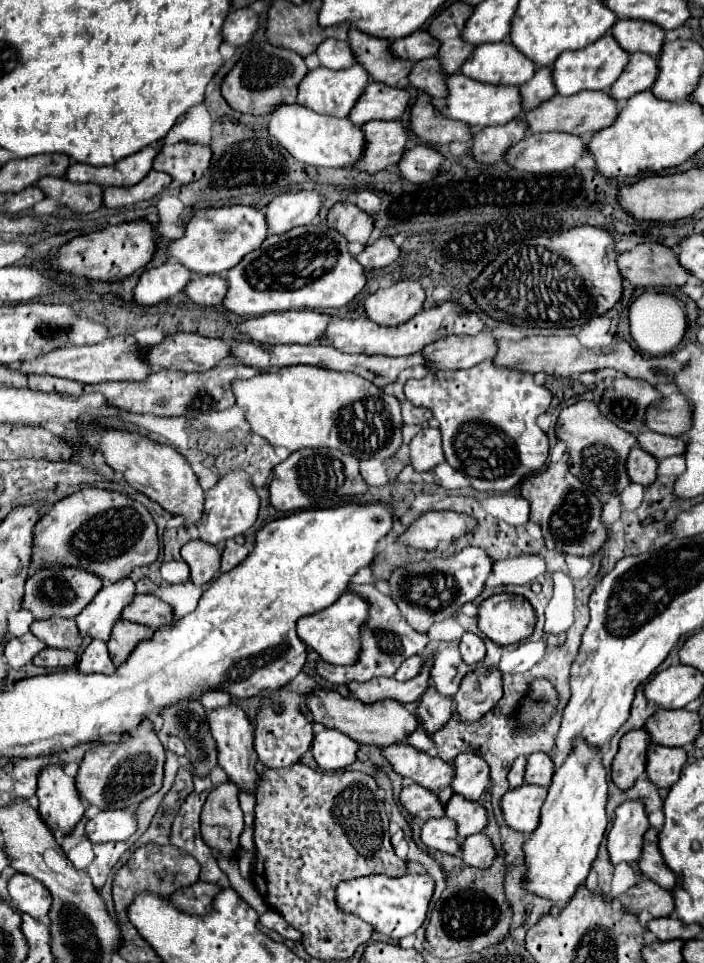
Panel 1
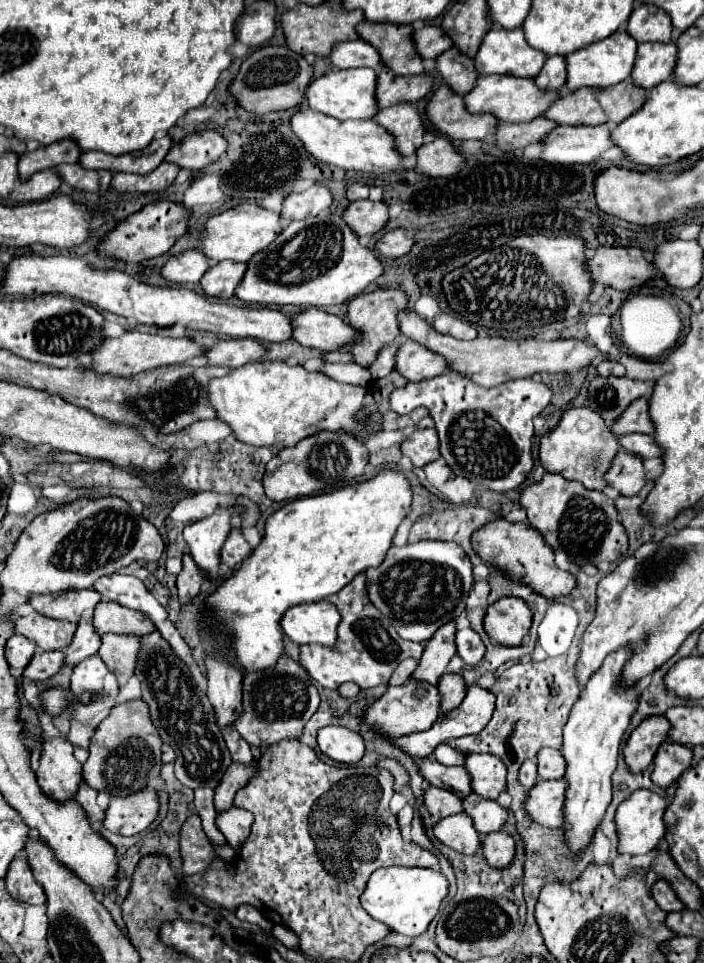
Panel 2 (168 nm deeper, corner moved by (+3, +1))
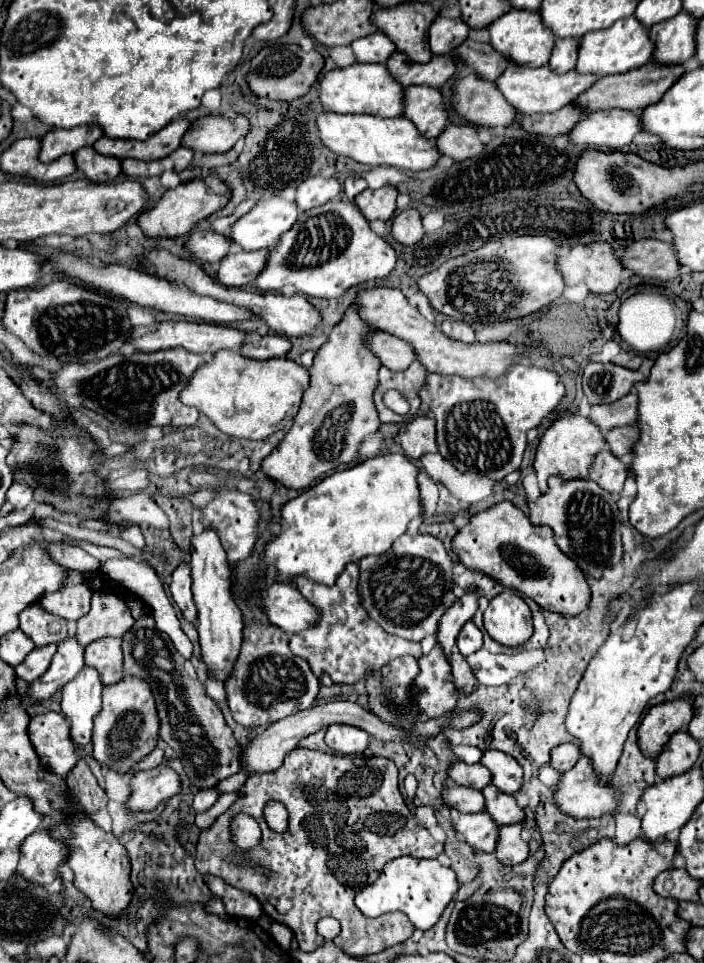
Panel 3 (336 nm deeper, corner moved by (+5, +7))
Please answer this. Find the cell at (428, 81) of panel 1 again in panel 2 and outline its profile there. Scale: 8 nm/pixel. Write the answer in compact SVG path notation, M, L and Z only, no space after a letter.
M455 46L437 58L437 70L441 72L443 80L451 86L451 90L455 90L461 96L471 92L479 78L475 60L461 54Z

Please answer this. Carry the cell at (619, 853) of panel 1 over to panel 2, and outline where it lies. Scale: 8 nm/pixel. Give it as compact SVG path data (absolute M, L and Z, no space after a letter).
M637 790L627 800L621 802L617 808L617 832L619 832L619 852L621 854L647 854L659 846L659 842L665 838L665 810L671 804L669 798L651 792L651 790Z

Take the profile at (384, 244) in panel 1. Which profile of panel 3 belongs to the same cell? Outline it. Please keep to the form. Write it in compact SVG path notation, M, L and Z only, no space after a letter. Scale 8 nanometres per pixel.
M405 210L401 214L395 216L393 226L391 226L391 236L403 244L403 246L411 246L417 244L423 238L423 226L421 226L421 216L417 210Z

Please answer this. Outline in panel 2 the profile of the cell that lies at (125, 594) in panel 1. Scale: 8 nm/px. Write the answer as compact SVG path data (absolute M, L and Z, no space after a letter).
M83 618L75 630L73 642L65 648L65 668L75 668L85 658L93 656L97 652L97 646L101 644L101 638L93 630L93 624L89 618Z

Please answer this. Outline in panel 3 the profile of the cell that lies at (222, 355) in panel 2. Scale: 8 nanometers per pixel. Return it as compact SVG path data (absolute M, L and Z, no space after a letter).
M263 336L259 340L251 340L245 342L241 346L241 354L245 358L255 358L255 360L267 360L267 358L275 358L275 356L285 356L291 348L291 342L285 336Z

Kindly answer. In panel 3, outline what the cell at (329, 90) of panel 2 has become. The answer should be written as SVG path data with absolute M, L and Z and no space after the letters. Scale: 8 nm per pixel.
M353 64L325 72L319 82L319 100L337 114L371 114L379 118L403 114L403 88L389 76L385 64Z

